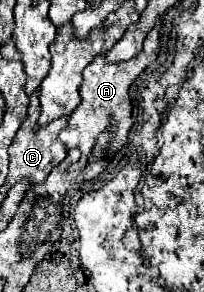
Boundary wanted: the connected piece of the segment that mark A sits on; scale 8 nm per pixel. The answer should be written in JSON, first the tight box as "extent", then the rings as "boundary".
{"extent":[60,16,164,168],"boundary":[[[164,16],[158,20],[158,24],[150,30],[144,48],[138,56],[134,56],[132,60],[126,62],[108,62],[106,54],[98,54],[98,58],[94,58],[94,62],[90,62],[90,66],[86,66],[84,70],[84,80],[80,86],[80,98],[82,102],[78,104],[78,108],[68,116],[68,126],[60,132],[60,140],[66,144],[66,148],[80,148],[82,158],[74,164],[74,168],[84,168],[88,154],[92,152],[96,138],[112,124],[110,120],[114,118],[116,124],[116,136],[112,138],[110,148],[116,152],[120,146],[126,144],[128,140],[128,132],[132,126],[132,98],[130,98],[130,86],[132,82],[158,58],[160,52],[160,30],[162,30],[162,22]]]}

